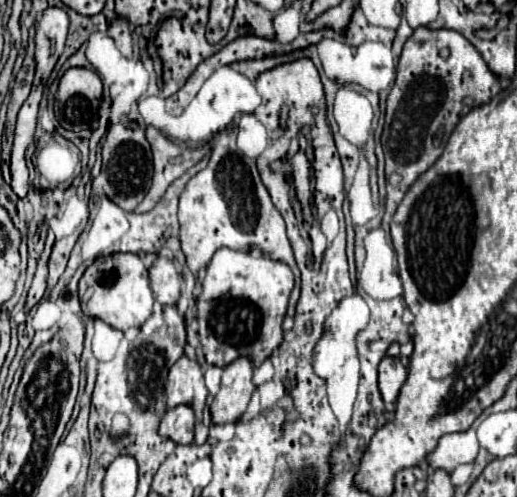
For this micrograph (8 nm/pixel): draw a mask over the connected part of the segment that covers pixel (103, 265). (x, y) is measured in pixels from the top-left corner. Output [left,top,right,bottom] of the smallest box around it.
[80,253,154,331]

